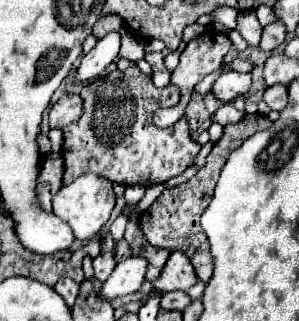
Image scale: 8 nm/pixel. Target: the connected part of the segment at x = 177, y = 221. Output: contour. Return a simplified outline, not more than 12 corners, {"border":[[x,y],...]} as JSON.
{"border":[[260,113],[226,125],[206,165],[168,187],[140,217],[146,241],[182,251],[196,277],[212,277],[200,215],[228,155],[272,121]]}

